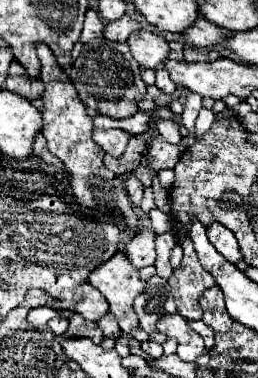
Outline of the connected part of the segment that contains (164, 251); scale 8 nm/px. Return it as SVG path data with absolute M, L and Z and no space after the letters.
M163 233L157 235L155 239L155 248L157 253L157 258L155 262L155 267L157 267L157 275L163 277L163 279L169 279L173 269L171 269L170 264L170 253L175 246L175 238L170 233Z

